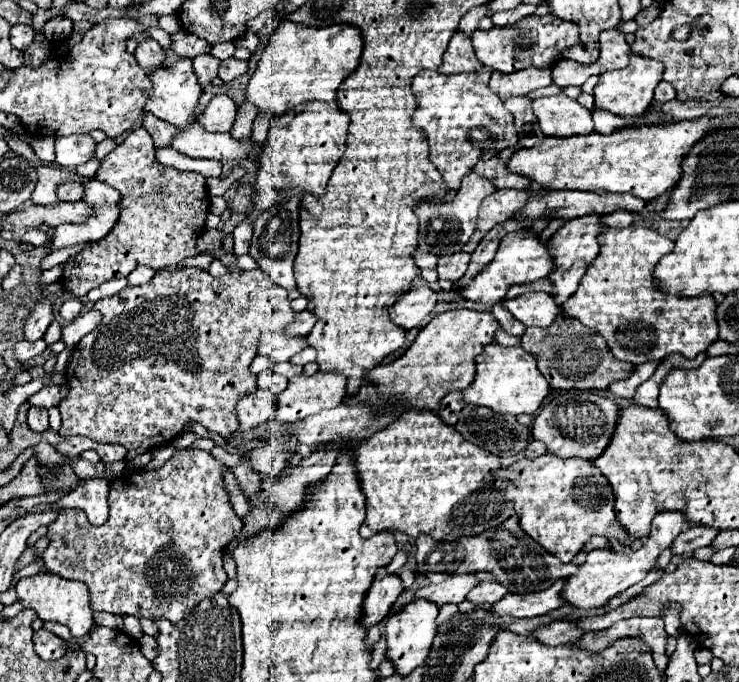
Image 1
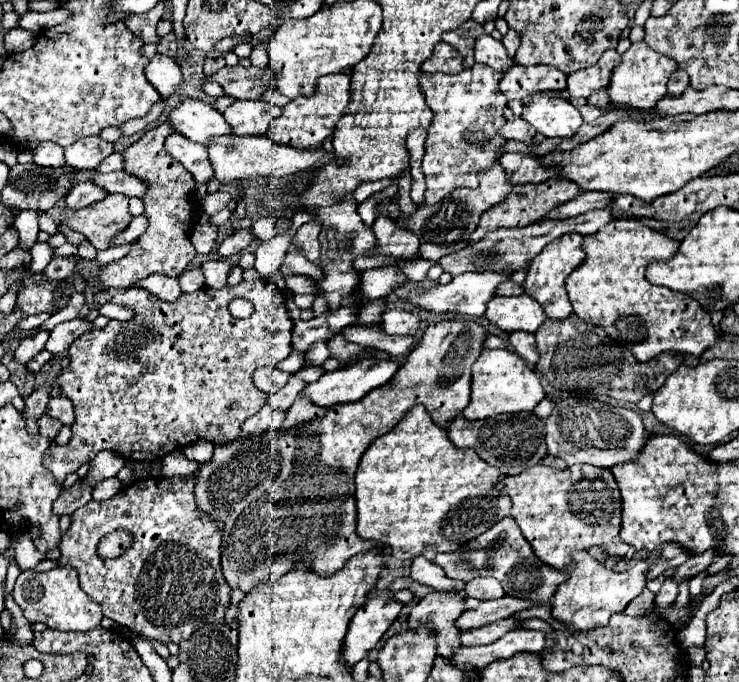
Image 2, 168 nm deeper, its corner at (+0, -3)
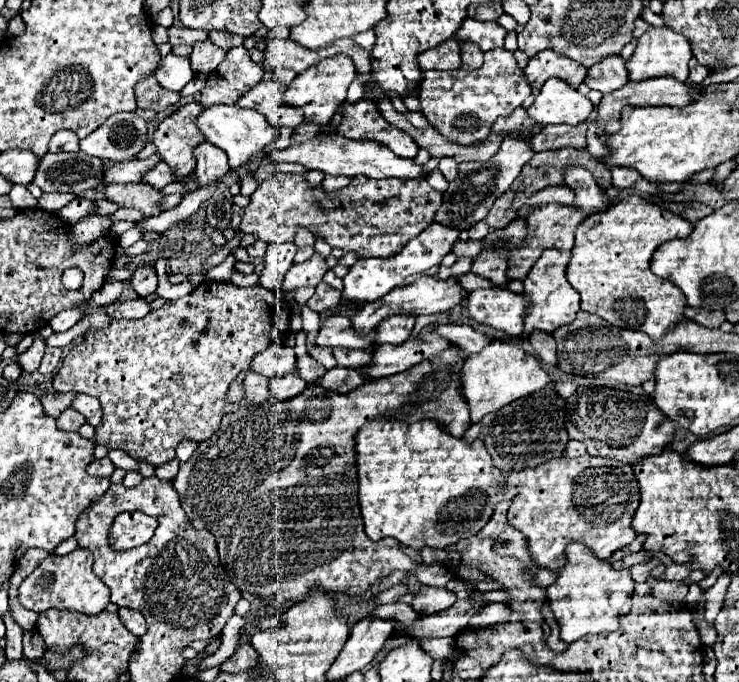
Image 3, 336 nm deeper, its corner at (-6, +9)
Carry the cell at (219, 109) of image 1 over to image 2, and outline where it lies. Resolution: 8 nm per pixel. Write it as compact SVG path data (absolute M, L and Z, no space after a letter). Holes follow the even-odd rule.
M234 100L224 112L226 122L234 136L256 136L270 130L270 122L278 118L282 110L264 100Z

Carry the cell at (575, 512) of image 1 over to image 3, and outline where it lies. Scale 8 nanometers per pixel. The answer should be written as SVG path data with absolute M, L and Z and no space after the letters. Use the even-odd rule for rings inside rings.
M584 454L578 458L562 456L562 458L552 458L536 468L520 470L510 480L518 486L518 494L512 500L512 506L508 510L508 524L524 534L528 542L530 558L534 560L534 564L542 568L558 572L566 562L564 548L570 542L584 544L594 552L596 558L608 562L616 550L632 544L636 538L636 532L632 530L630 522L640 504L640 492L638 492L638 482L632 468L626 474L622 472L618 462L612 462L606 458L596 458L590 454Z

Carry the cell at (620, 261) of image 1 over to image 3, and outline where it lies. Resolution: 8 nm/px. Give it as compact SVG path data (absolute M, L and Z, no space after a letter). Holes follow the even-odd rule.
M628 194L606 212L586 218L576 228L576 244L568 262L568 282L582 296L582 310L598 314L618 328L646 332L658 340L682 320L686 298L682 290L650 270L650 254L666 240L686 238L694 224L654 202Z

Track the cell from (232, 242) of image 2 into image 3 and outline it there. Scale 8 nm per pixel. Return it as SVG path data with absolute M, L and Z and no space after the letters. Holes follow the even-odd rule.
M274 172L252 194L240 230L244 234L256 234L270 244L292 242L296 228L304 226L332 248L354 252L358 258L386 258L400 252L402 244L426 230L434 222L434 212L440 204L442 192L430 188L426 180L370 180L366 176L354 176L346 188L326 192L322 186L310 186L300 174Z

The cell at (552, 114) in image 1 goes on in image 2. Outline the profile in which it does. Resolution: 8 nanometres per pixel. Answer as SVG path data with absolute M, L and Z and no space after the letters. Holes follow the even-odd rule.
M534 96L522 112L522 118L536 128L536 132L554 138L570 138L582 126L582 116L568 100Z

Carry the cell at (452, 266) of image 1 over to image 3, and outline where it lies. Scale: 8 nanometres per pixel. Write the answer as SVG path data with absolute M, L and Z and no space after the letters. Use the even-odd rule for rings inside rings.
M516 218L506 228L488 234L488 238L484 238L484 250L474 260L472 272L480 278L490 280L494 286L504 286L508 254L512 248L522 244L524 236L524 218Z

